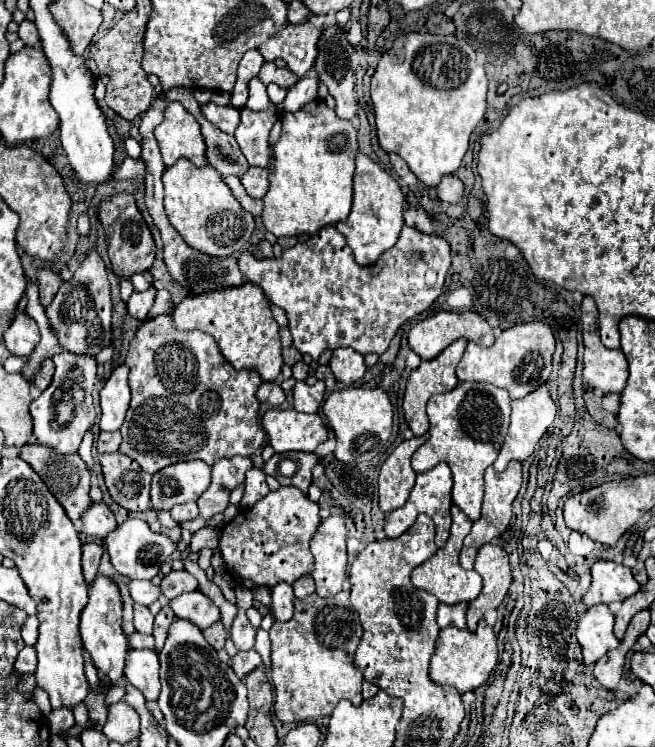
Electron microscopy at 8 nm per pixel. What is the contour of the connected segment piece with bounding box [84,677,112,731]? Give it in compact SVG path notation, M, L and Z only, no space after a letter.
M104 677L104 679L100 679L100 687L98 689L90 689L88 697L84 699L84 703L88 707L88 713L90 713L90 721L94 723L92 729L96 729L96 731L102 731L102 727L106 723L108 707L110 707L110 705L106 705L106 695L108 695L110 689L112 689L112 685Z

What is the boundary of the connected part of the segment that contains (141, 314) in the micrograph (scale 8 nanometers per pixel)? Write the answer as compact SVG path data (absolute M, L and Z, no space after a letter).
M150 287L146 291L134 291L126 303L128 313L140 321L144 321L148 317L148 311L154 305L154 297L156 297L156 287Z

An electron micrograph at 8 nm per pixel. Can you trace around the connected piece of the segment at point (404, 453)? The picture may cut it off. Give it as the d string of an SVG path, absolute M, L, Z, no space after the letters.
M428 435L412 437L410 441L400 443L392 455L384 461L378 477L378 495L380 495L380 509L384 513L390 513L398 507L402 507L416 481L416 473L410 467L412 453L428 441Z

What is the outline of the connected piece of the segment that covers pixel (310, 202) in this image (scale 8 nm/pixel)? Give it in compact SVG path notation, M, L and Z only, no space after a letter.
M310 103L298 111L298 113L282 113L282 135L280 141L274 147L276 157L276 177L270 181L270 189L264 197L264 213L262 221L268 231L272 231L276 237L292 237L300 233L316 233L324 225L336 225L338 221L344 221L350 215L352 209L352 195L354 195L354 157L358 153L358 137L356 129L350 125L350 121L340 119L332 109L322 111L322 117L318 119L318 109L310 109Z

